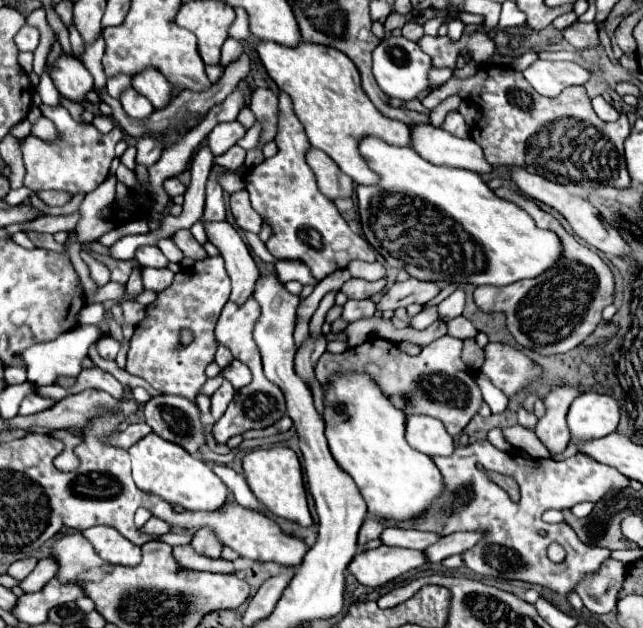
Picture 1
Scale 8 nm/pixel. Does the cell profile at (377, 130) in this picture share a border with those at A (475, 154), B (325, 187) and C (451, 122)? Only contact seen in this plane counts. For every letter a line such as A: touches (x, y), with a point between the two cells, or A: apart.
A: touches (411, 136)
B: touches (336, 163)
C: apart

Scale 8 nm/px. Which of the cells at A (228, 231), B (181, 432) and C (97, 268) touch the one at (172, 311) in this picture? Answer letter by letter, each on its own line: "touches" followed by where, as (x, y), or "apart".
A: touches (228, 275)
B: touches (180, 396)
C: apart

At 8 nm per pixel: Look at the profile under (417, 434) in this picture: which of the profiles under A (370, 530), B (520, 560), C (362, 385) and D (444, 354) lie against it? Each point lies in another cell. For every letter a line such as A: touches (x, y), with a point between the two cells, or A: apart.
A: apart
B: touches (446, 456)
C: touches (412, 446)
D: touches (434, 418)

